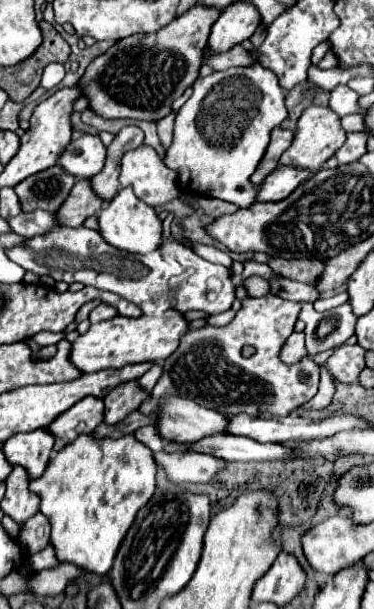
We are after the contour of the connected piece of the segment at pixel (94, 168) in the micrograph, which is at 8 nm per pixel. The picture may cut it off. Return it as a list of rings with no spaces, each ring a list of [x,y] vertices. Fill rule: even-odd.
[[[82,134],[78,140],[72,140],[60,154],[58,166],[76,176],[78,180],[90,180],[104,168],[106,148],[98,136]]]

